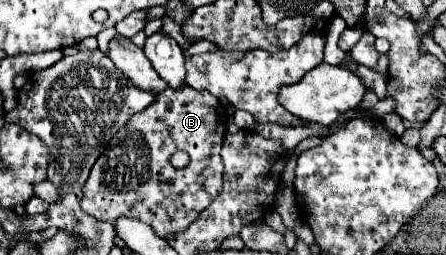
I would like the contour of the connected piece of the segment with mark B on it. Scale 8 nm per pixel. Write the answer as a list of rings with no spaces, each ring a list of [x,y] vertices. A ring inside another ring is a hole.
[[[183,86],[181,90],[167,88],[157,96],[157,100],[131,116],[131,120],[109,140],[101,156],[91,168],[89,180],[85,182],[83,188],[83,200],[81,208],[101,220],[115,224],[117,218],[137,218],[143,220],[157,232],[157,236],[167,238],[171,234],[183,232],[197,220],[197,216],[211,204],[213,198],[219,196],[221,192],[221,176],[223,176],[223,162],[221,162],[221,144],[227,134],[227,116],[219,104],[219,100],[205,90],[195,90],[191,86]],[[177,150],[189,154],[189,164],[185,168],[175,168],[171,166],[171,154]]]

